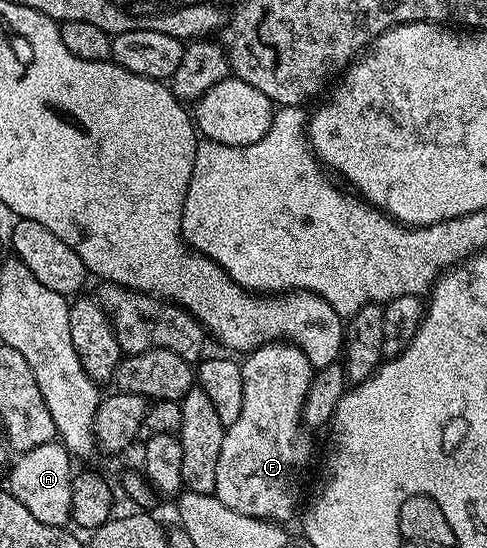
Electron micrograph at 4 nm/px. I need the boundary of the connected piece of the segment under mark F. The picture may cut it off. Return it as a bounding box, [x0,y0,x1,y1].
[212,341,315,523]

